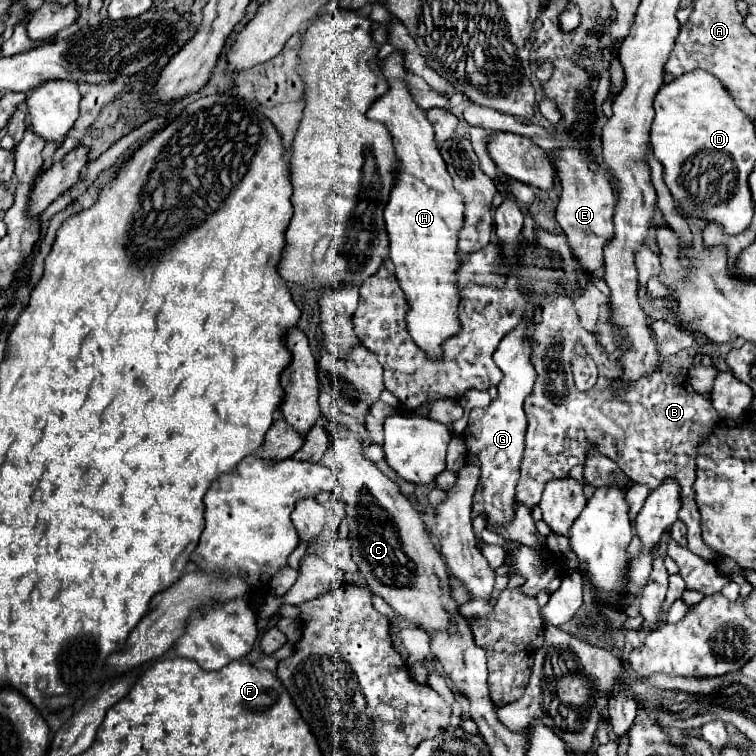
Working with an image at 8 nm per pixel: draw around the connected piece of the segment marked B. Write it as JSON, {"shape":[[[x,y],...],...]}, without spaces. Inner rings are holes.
{"shape":[[[560,296],[554,302],[544,302],[540,322],[538,322],[534,336],[536,336],[538,348],[534,350],[532,364],[538,372],[538,378],[536,378],[532,394],[524,402],[524,410],[528,416],[528,432],[526,432],[526,450],[524,450],[524,458],[520,464],[520,480],[516,486],[516,500],[524,502],[528,508],[534,508],[540,502],[542,490],[548,480],[568,476],[568,472],[578,464],[582,466],[584,460],[588,458],[588,452],[592,448],[596,448],[602,456],[608,456],[614,462],[618,462],[618,466],[628,474],[628,478],[632,482],[646,484],[650,490],[658,488],[666,478],[676,478],[682,486],[682,512],[678,514],[678,518],[682,522],[686,522],[686,526],[688,526],[688,534],[686,534],[688,550],[694,552],[696,556],[702,556],[708,562],[718,562],[716,560],[718,552],[712,550],[710,546],[706,546],[702,540],[700,510],[694,502],[694,490],[692,490],[694,480],[696,480],[696,456],[698,456],[700,440],[704,440],[704,436],[708,436],[708,432],[712,432],[712,428],[716,428],[716,422],[720,420],[718,412],[712,408],[712,402],[706,396],[698,394],[690,386],[688,378],[686,380],[680,380],[676,376],[672,378],[672,374],[668,374],[666,370],[658,370],[652,376],[640,378],[638,384],[634,384],[630,390],[626,390],[620,396],[614,396],[608,390],[608,384],[610,384],[610,380],[618,378],[622,372],[618,366],[604,368],[608,364],[606,350],[600,346],[600,342],[588,330],[584,330],[580,326],[574,304],[566,296]],[[576,356],[594,358],[596,366],[600,370],[596,386],[590,388],[588,392],[576,392],[572,366],[570,366],[570,360]]]}

